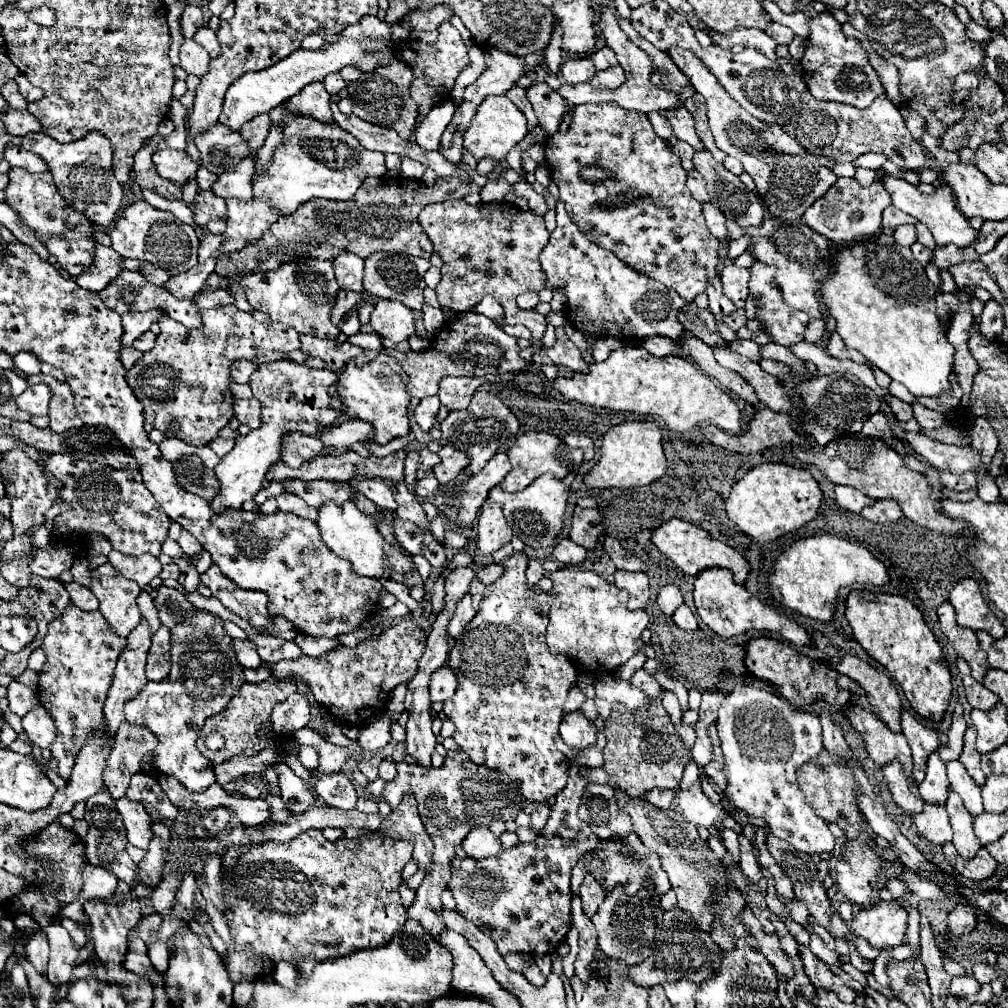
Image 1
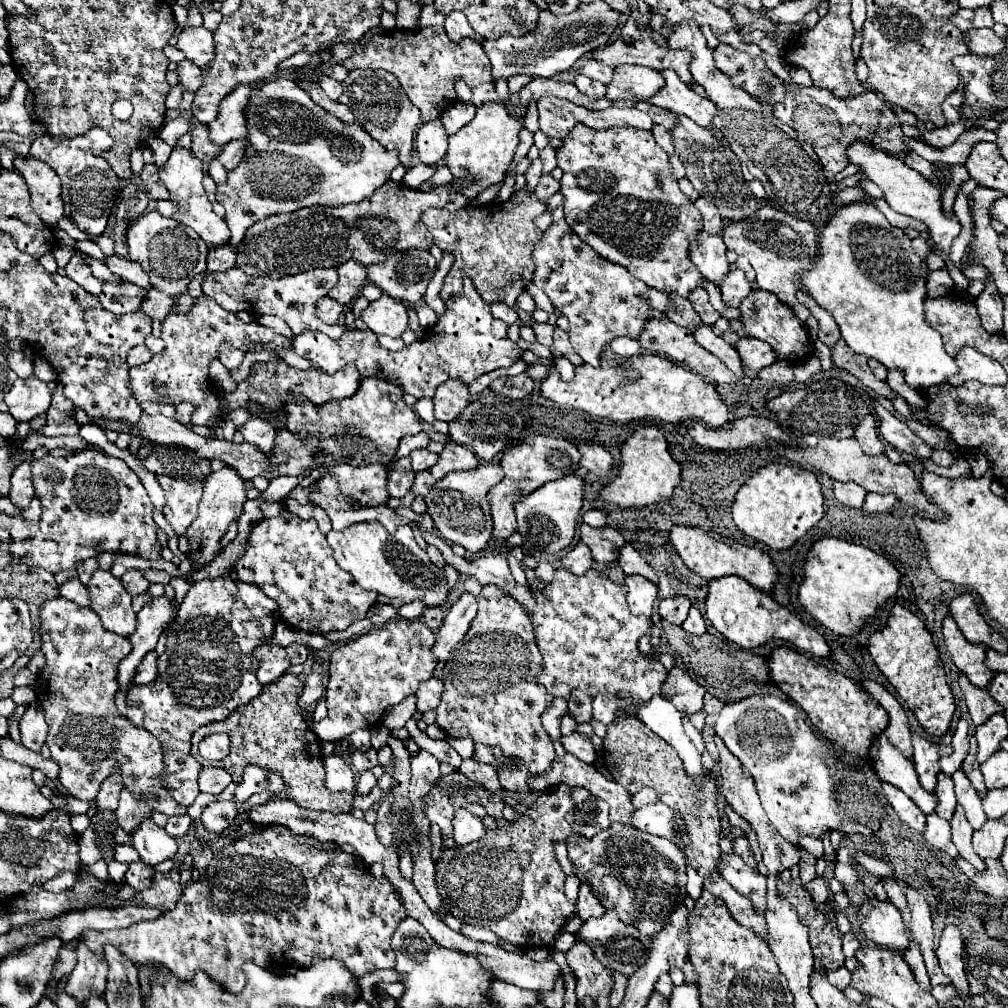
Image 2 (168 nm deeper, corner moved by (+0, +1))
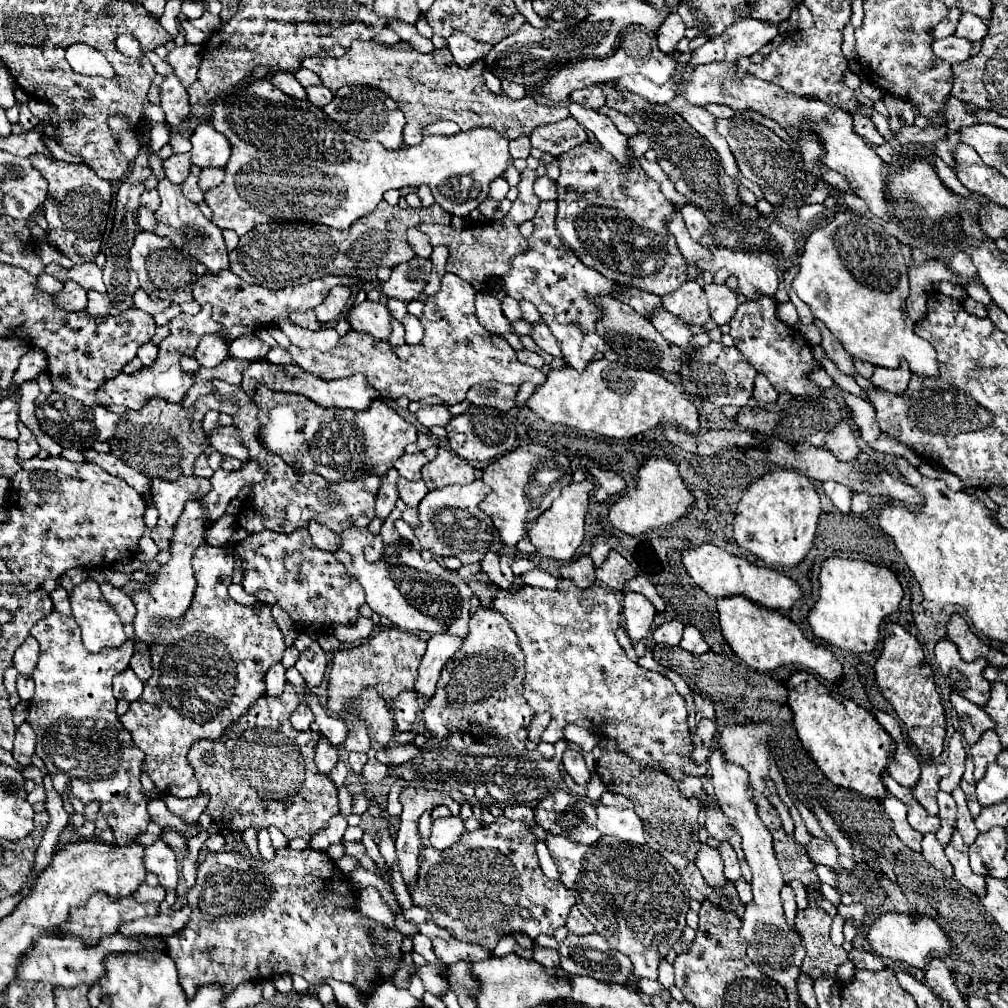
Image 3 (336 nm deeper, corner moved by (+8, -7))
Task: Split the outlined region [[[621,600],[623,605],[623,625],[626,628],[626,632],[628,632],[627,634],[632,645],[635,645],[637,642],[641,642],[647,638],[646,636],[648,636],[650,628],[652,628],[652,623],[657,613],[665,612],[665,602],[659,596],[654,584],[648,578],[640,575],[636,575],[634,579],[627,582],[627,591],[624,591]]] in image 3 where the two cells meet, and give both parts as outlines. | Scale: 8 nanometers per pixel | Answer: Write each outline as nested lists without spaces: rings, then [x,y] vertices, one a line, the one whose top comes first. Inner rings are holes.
[[[636,575],[634,579],[627,582],[627,589],[648,598],[648,601],[656,608],[657,613],[665,612],[665,602],[662,597],[659,596],[656,587],[654,587],[654,584],[652,584],[648,578]]]
[[[627,589],[621,596],[623,625],[632,645],[646,639],[657,616],[656,608],[648,598]]]

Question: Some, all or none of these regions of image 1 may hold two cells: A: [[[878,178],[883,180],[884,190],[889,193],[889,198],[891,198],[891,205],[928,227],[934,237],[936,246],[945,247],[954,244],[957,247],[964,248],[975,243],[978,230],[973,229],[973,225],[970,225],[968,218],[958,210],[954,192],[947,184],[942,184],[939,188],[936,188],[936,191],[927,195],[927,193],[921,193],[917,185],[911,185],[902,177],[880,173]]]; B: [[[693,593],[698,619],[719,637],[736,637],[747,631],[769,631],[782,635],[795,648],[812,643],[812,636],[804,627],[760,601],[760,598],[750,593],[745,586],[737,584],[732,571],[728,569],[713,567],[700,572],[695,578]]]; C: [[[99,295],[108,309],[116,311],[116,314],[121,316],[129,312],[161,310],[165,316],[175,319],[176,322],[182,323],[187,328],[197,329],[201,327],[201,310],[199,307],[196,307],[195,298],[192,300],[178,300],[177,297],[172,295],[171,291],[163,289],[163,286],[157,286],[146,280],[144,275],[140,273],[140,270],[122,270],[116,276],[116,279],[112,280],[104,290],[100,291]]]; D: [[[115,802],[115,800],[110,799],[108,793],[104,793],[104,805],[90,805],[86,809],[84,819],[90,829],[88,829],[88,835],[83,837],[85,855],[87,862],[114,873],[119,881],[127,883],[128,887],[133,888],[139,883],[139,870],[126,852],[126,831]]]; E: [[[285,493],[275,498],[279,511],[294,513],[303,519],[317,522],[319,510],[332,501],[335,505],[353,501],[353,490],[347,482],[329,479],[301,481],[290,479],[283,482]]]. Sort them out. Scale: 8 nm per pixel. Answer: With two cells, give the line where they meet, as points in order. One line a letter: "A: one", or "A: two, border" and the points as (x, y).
A: one
B: one
C: one
D: one
E: two, border (286, 492), (296, 494), (318, 510)

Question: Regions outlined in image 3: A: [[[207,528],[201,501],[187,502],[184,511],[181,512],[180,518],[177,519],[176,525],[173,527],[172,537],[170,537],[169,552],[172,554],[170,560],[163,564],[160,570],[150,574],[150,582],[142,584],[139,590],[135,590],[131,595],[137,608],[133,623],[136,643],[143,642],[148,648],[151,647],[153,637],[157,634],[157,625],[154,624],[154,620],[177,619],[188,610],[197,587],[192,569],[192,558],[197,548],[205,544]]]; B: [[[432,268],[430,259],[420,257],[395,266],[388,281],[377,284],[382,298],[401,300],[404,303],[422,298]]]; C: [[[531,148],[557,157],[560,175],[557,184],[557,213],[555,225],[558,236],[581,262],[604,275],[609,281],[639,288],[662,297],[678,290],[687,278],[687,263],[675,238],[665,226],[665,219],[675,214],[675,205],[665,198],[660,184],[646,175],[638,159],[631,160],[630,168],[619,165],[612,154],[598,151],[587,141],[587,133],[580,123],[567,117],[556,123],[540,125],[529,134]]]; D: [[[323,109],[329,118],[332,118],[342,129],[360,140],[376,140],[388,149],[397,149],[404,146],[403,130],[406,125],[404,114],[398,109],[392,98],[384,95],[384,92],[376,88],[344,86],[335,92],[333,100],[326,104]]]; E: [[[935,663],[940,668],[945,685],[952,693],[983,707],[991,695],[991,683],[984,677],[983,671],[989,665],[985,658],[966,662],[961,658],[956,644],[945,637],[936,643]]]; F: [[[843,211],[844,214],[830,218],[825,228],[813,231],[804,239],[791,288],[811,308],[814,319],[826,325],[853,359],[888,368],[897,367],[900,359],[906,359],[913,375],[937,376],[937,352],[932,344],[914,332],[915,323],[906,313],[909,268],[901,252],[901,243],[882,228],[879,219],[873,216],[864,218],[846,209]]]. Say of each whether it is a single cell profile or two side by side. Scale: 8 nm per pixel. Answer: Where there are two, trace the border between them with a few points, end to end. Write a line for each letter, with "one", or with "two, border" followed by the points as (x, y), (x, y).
A: one
B: one
C: two, border (587, 141), (571, 147), (557, 157)
D: one
E: one
F: one

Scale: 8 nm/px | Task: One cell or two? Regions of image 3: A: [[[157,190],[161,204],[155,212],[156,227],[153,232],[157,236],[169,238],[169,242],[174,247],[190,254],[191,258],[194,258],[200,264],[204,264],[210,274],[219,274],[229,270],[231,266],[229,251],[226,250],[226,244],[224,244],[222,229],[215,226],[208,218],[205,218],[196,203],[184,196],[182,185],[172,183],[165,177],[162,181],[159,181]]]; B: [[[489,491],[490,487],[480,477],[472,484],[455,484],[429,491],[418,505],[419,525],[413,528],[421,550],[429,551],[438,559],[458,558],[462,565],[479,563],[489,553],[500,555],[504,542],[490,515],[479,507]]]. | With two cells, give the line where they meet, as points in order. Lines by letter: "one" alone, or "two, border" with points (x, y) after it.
A: one
B: one

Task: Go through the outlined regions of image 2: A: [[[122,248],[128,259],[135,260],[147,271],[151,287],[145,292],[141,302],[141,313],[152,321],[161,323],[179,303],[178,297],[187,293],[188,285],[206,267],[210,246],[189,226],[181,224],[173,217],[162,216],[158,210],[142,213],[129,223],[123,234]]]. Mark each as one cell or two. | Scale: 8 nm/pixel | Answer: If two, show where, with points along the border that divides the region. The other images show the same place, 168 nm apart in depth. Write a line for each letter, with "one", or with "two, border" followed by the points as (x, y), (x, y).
A: two, border (151, 287), (156, 287), (165, 293), (174, 294), (177, 297)

